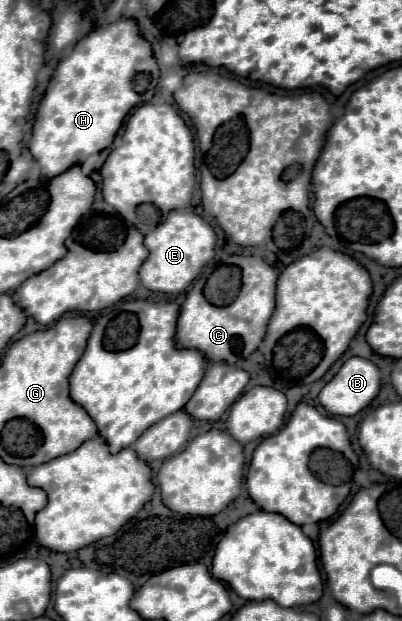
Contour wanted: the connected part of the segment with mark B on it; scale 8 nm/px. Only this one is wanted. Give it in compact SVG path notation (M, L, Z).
M349 358L335 378L319 392L321 406L335 416L355 416L381 390L379 368L365 358Z

